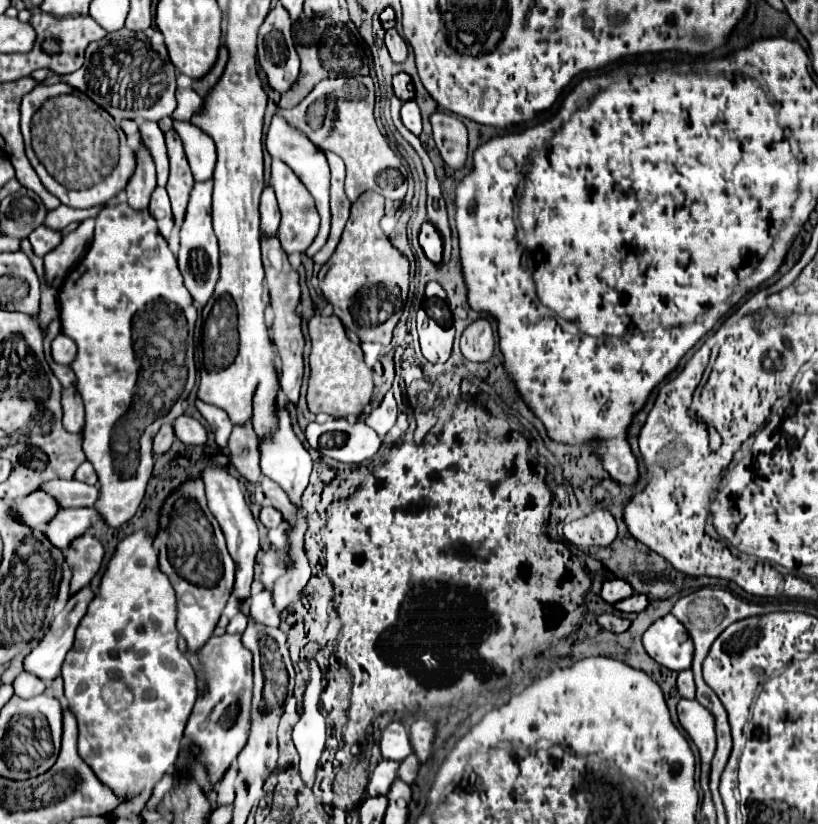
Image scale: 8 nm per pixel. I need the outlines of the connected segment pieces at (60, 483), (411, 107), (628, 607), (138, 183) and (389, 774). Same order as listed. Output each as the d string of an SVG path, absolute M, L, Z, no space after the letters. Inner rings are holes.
M54 479L44 483L44 493L52 495L60 507L92 507L98 499L98 487L80 483L76 479Z
M406 101L402 105L402 123L414 135L420 135L422 133L422 119L420 119L420 109L418 109L416 101Z
M632 595L632 597L616 603L614 607L616 607L618 611L622 611L622 613L640 613L640 611L644 611L646 605L648 605L646 595Z
M142 141L136 147L134 155L136 155L136 171L132 173L132 179L128 181L128 187L126 187L128 205L134 209L148 209L150 195L156 187L154 159Z
M378 761L376 769L372 771L370 775L370 781L368 781L368 787L366 787L366 793L370 797L376 797L376 795L386 795L392 781L396 779L396 773L398 773L398 763L396 761Z

